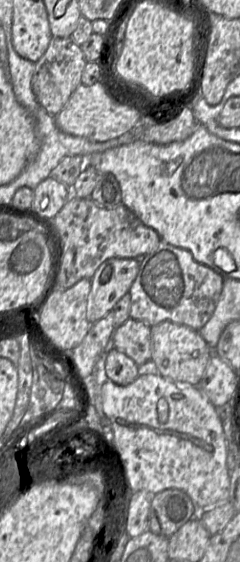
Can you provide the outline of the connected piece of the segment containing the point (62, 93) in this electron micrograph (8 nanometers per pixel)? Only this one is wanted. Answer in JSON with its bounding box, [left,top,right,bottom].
[32,37,86,116]

